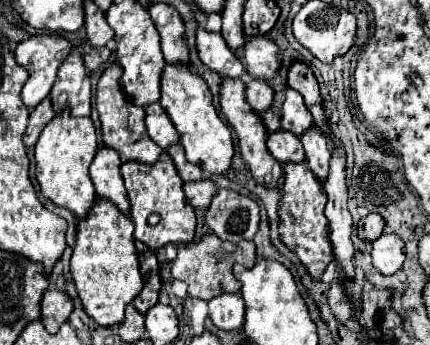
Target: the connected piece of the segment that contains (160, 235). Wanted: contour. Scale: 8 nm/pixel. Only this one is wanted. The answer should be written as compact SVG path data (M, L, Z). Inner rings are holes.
M163 151L159 161L153 165L143 163L123 163L121 175L125 179L127 195L131 201L131 221L135 223L133 237L141 243L145 243L149 249L165 247L167 243L191 243L195 235L195 209L187 203L187 197L183 193L183 179L179 177L175 165L171 163L171 157ZM151 213L157 213L161 217L159 225L149 225L147 217Z

